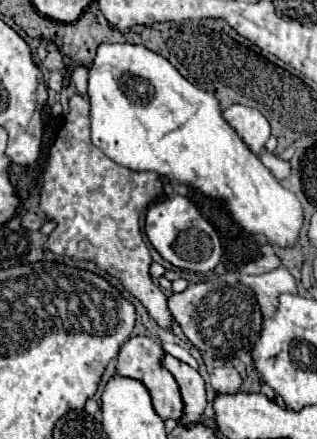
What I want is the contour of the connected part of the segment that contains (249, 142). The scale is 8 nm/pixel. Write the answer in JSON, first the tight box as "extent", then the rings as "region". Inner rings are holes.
{"extent":[224,105,270,155],"region":[[[232,105],[224,111],[224,119],[228,125],[240,135],[246,147],[258,155],[270,137],[270,125],[266,117],[258,109],[250,109],[244,105]]]}

